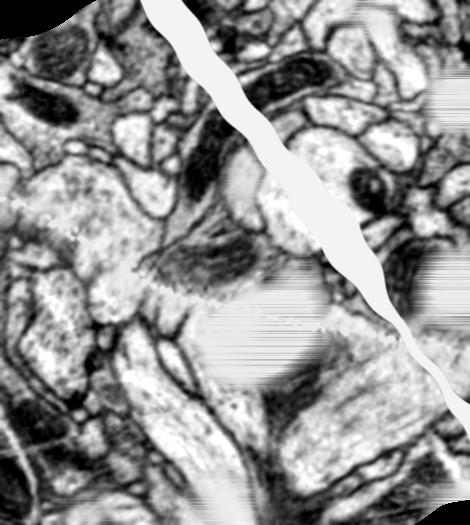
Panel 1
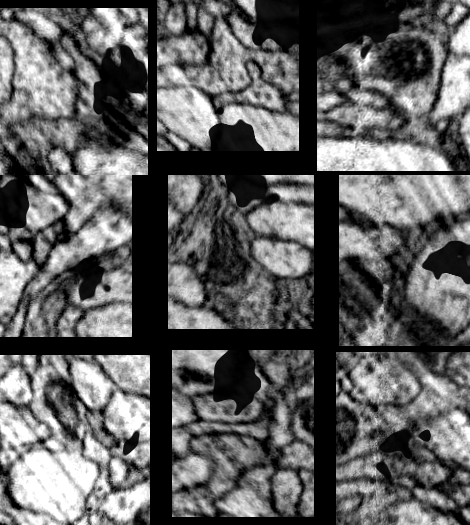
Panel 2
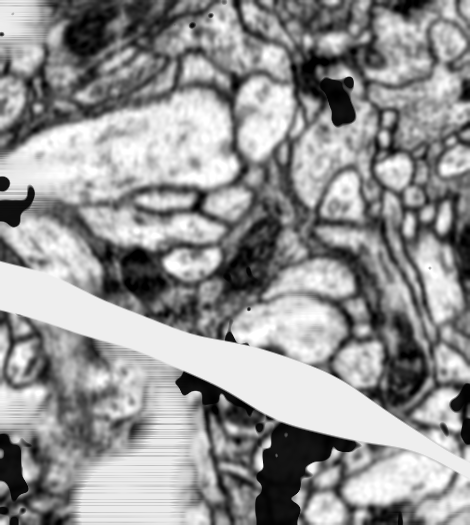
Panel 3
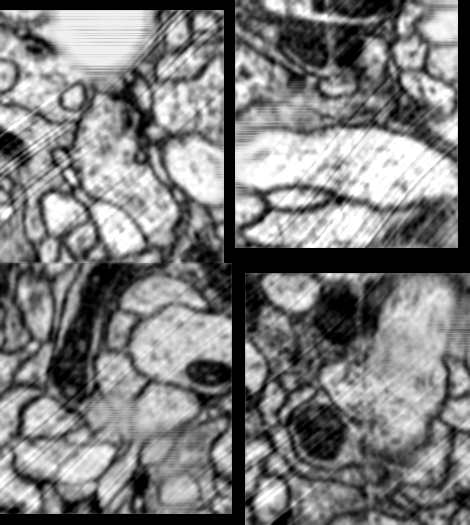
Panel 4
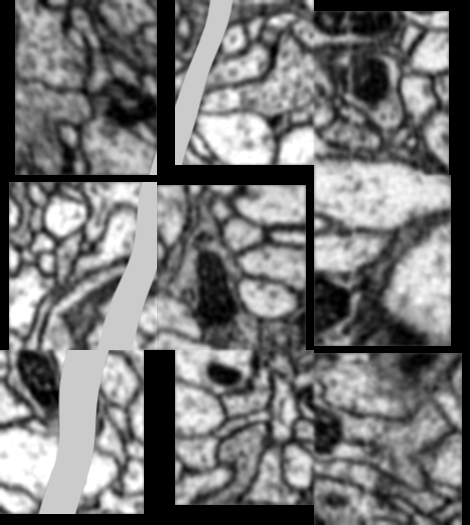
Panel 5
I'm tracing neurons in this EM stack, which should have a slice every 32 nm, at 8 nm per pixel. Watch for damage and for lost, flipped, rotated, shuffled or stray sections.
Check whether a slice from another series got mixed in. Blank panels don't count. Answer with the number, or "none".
none

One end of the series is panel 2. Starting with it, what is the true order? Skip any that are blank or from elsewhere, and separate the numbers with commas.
2, 5, 3, 4, 1

